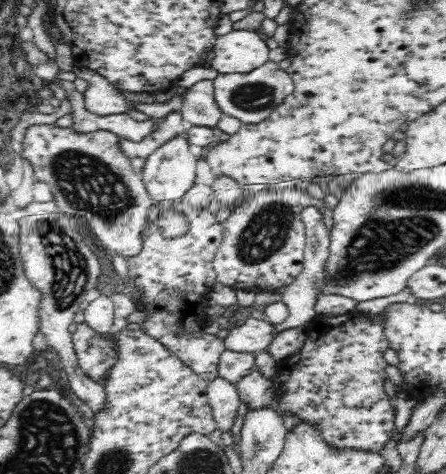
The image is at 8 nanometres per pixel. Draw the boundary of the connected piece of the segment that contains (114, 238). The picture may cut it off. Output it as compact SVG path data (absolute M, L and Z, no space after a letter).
M35 124L26 130L21 144L16 146L16 155L30 161L35 180L45 182L52 193L59 212L75 218L84 218L90 226L90 232L101 242L101 246L111 254L126 259L140 254L142 232L146 230L148 210L155 203L145 189L140 173L136 174L128 158L119 147L119 136L107 130L94 132L74 132L69 127L57 127L53 124Z

